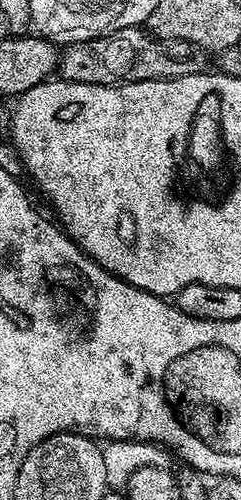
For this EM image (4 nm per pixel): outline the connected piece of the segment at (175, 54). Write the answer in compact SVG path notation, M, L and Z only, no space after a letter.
M142 27L123 28L96 40L66 45L59 54L58 75L65 80L116 88L118 84L132 84L146 80L172 80L197 74L208 67L208 53L189 42L156 40Z

